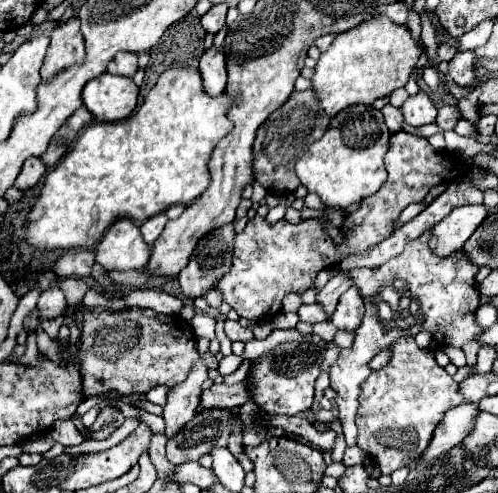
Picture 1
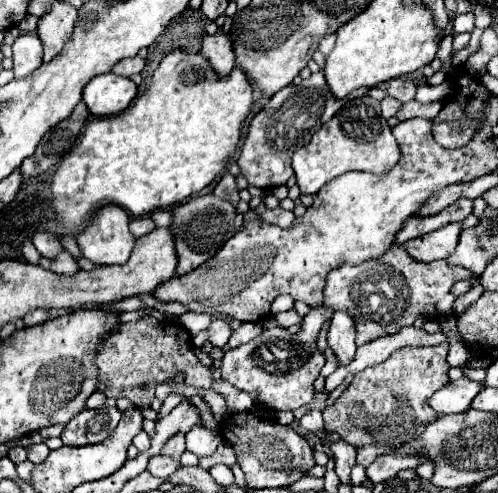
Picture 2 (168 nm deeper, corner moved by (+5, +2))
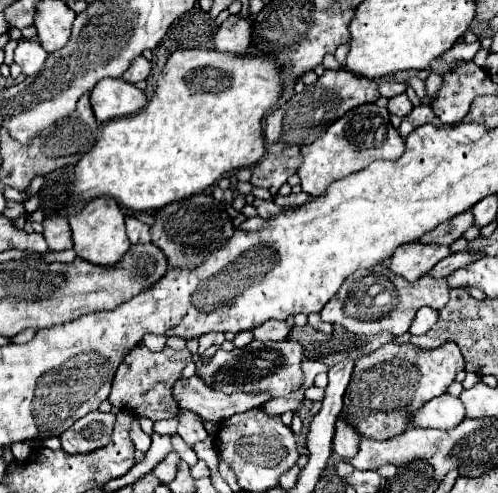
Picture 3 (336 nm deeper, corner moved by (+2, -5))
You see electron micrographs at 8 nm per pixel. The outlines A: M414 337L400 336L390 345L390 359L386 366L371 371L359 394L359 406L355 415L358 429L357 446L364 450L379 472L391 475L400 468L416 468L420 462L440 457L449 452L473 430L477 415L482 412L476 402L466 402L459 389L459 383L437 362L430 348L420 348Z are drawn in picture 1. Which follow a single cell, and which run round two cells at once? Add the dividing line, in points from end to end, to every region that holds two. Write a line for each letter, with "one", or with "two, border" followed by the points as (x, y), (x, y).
A: two, border (465, 402), (451, 407), (440, 419), (432, 431), (430, 442), (420, 457), (421, 461)

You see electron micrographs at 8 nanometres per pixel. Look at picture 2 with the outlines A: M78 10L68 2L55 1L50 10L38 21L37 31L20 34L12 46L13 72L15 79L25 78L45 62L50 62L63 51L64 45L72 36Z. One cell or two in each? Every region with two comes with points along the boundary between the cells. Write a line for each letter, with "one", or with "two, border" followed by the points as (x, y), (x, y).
A: two, border (37, 31), (37, 38), (42, 48), (43, 62)

